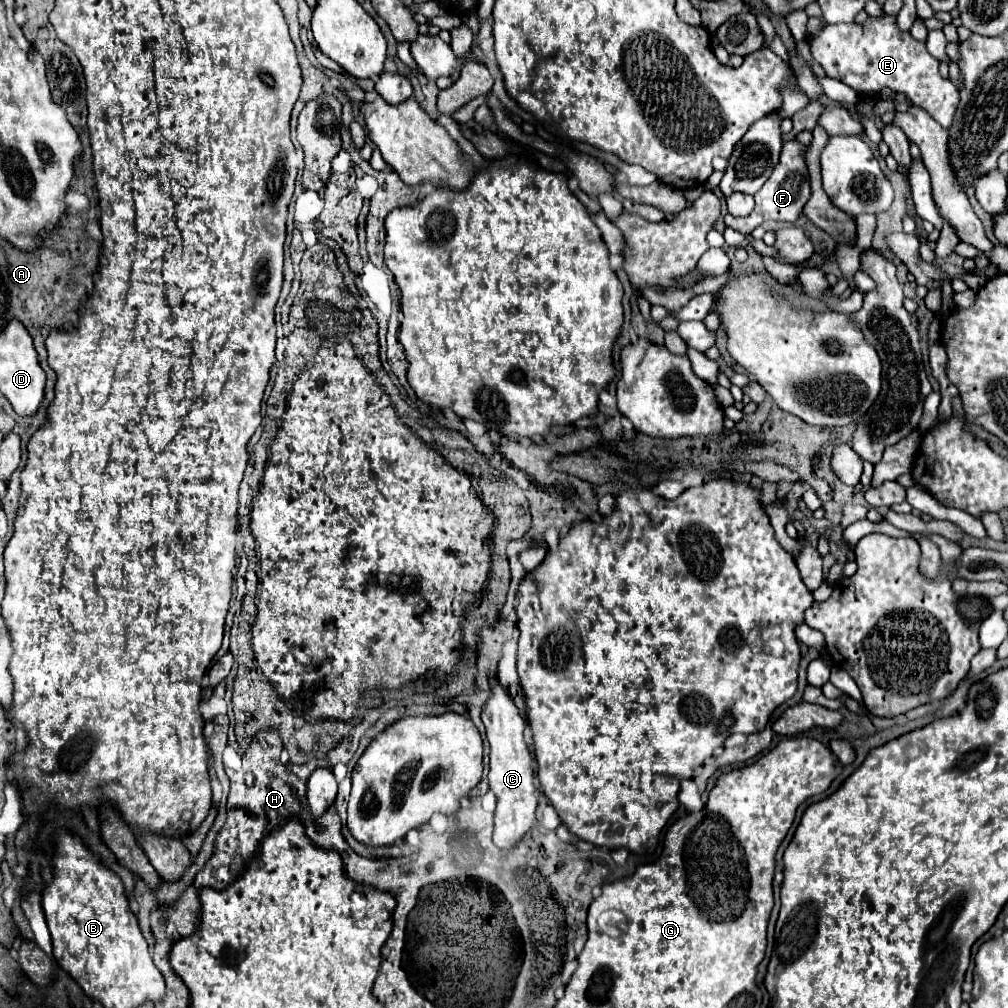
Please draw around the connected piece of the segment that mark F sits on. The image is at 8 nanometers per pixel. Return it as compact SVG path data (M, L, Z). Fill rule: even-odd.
M789 140L783 144L781 150L781 158L771 174L771 178L763 184L763 188L755 194L755 210L747 216L747 218L733 218L727 214L725 216L726 226L735 228L737 232L742 234L751 234L753 228L757 228L761 222L765 220L781 220L781 222L795 222L805 206L805 202L811 196L811 188L809 188L809 172L807 172L807 164L805 164L805 146L799 146L799 142Z

